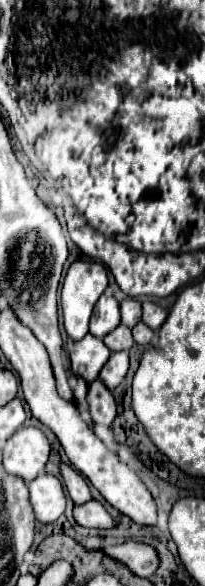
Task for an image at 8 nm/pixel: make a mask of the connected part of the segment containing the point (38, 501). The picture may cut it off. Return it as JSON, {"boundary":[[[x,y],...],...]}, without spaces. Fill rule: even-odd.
{"boundary":[[[41,474],[27,484],[29,502],[35,512],[35,520],[41,524],[55,522],[65,512],[65,492],[57,476]]]}

